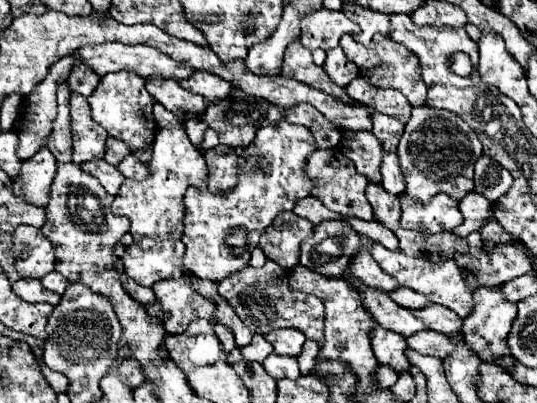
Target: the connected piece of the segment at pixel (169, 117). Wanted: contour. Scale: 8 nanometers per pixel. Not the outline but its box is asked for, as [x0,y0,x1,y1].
[154,103,180,129]

